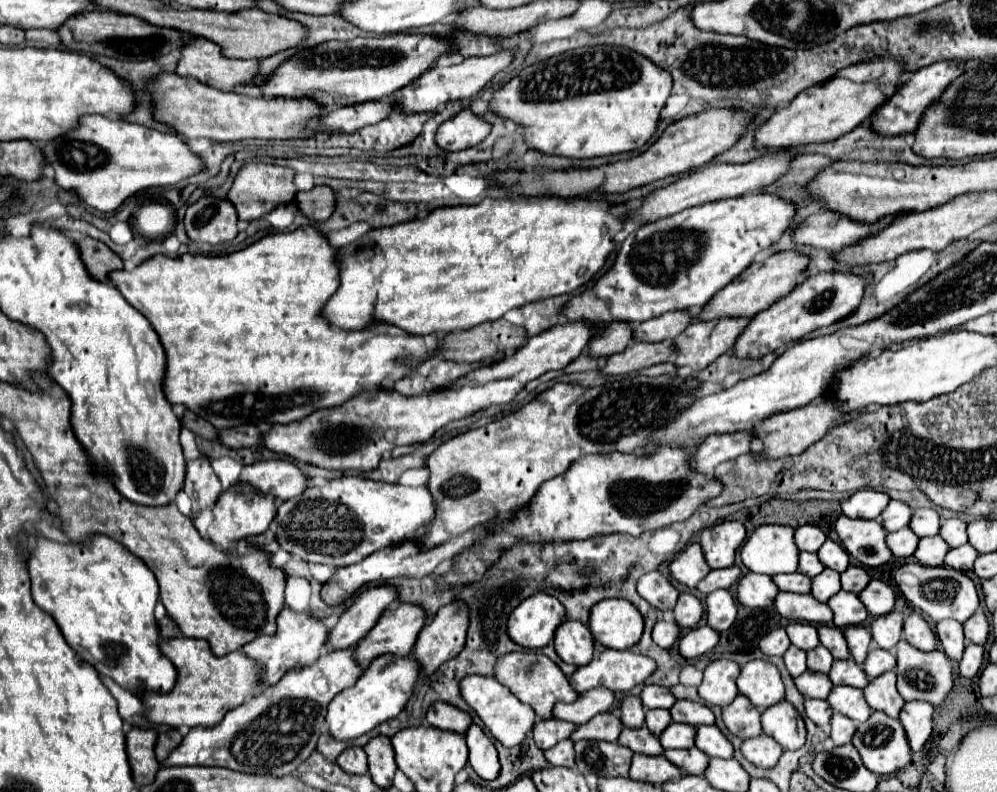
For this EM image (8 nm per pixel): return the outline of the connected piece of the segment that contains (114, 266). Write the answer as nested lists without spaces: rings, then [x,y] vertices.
[[[84,238],[82,242],[78,242],[80,252],[82,252],[82,260],[88,268],[88,272],[100,280],[100,282],[108,282],[110,272],[114,270],[122,270],[124,262],[120,260],[120,256],[116,252],[112,252],[104,242],[100,240],[92,240],[92,238]]]

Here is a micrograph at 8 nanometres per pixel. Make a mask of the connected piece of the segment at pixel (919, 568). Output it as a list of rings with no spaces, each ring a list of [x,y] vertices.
[[[908,562],[896,570],[894,580],[902,590],[902,594],[906,596],[906,600],[914,608],[920,608],[922,612],[926,612],[934,622],[940,622],[946,618],[966,622],[980,608],[980,596],[978,596],[976,584],[964,572],[954,570],[950,566],[932,568],[918,562]]]

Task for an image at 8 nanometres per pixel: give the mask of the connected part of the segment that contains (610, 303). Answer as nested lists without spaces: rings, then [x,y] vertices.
[[[768,192],[746,194],[738,198],[726,198],[716,202],[706,202],[700,206],[686,208],[674,216],[660,218],[656,222],[644,224],[628,234],[622,242],[616,264],[596,282],[592,290],[574,296],[564,314],[570,320],[588,320],[594,324],[608,324],[612,320],[626,320],[626,322],[644,322],[648,318],[662,316],[670,310],[680,308],[702,308],[710,302],[710,298],[738,278],[756,258],[760,250],[770,248],[776,244],[782,234],[790,228],[790,222],[796,214],[796,204]]]

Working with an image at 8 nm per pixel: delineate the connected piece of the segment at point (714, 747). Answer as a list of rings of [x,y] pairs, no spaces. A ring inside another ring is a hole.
[[[712,724],[712,726],[700,726],[696,730],[696,746],[706,752],[710,758],[732,758],[734,756],[734,746],[732,742],[722,734],[722,730]]]

